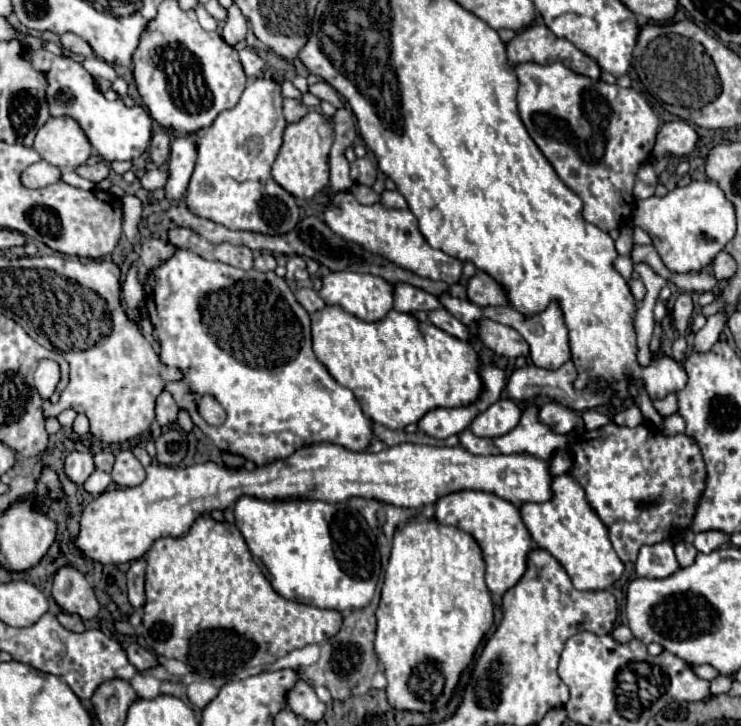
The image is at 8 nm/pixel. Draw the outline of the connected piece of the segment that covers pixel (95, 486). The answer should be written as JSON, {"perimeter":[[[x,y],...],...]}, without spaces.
{"perimeter":[[[95,470],[95,472],[85,480],[83,488],[85,488],[89,494],[99,496],[101,492],[107,490],[109,482],[111,482],[111,476],[109,476],[109,474],[105,474],[105,472],[101,472],[101,470]]]}

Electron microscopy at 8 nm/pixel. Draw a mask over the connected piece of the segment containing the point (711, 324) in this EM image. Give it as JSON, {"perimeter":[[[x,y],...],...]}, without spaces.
{"perimeter":[[[725,314],[709,316],[709,318],[707,318],[707,324],[695,334],[693,348],[699,350],[699,352],[707,352],[707,350],[719,340],[723,328],[725,328]]]}

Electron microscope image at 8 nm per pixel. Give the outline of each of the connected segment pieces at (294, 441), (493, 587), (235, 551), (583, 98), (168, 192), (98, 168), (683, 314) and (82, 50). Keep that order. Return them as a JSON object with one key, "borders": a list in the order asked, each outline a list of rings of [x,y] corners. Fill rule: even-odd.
{"borders":[[[[177,250],[167,262],[163,262],[159,268],[151,270],[149,272],[149,278],[145,282],[145,304],[147,304],[147,312],[149,312],[149,318],[155,326],[155,332],[157,332],[157,338],[159,338],[159,344],[161,344],[161,362],[167,364],[167,366],[177,366],[183,374],[183,378],[179,382],[171,382],[165,386],[165,390],[169,390],[177,402],[179,408],[185,408],[195,426],[199,426],[209,438],[211,442],[223,450],[223,452],[233,452],[233,454],[239,454],[243,458],[247,458],[249,462],[257,464],[257,466],[263,466],[263,464],[269,464],[273,460],[279,460],[279,458],[287,458],[289,454],[293,454],[297,448],[305,446],[305,444],[313,444],[313,442],[335,442],[339,446],[345,446],[349,450],[367,450],[371,440],[373,440],[373,428],[371,428],[371,420],[363,414],[361,410],[361,404],[359,400],[355,398],[355,394],[349,390],[349,388],[343,388],[339,386],[333,376],[327,372],[327,368],[315,358],[313,350],[311,350],[311,330],[309,330],[309,314],[307,310],[295,300],[293,292],[289,290],[287,282],[283,278],[279,278],[275,272],[269,272],[269,274],[263,274],[263,272],[257,272],[257,270],[241,270],[241,268],[235,268],[235,266],[229,266],[229,264],[223,264],[219,260],[203,260],[201,256],[189,252],[189,250]],[[203,394],[209,394],[213,396],[227,412],[227,420],[225,424],[221,426],[209,426],[197,412],[197,402]]],[[[477,490],[451,492],[447,496],[441,496],[435,502],[433,518],[445,526],[457,526],[459,530],[463,530],[475,538],[475,542],[481,548],[485,566],[487,566],[485,582],[493,594],[507,592],[525,574],[527,554],[533,548],[533,542],[531,542],[531,536],[529,536],[523,520],[521,520],[519,508],[513,506],[511,502],[501,500],[495,494],[477,492]]],[[[199,516],[187,536],[165,536],[151,546],[147,552],[143,612],[141,636],[147,646],[159,656],[181,660],[203,678],[223,678],[243,668],[261,668],[295,648],[329,640],[339,632],[343,622],[335,610],[319,610],[279,596],[253,562],[239,528],[227,522],[215,522],[211,516]]],[[[525,62],[515,68],[515,74],[519,78],[519,116],[529,136],[539,146],[549,164],[555,168],[563,184],[583,200],[585,222],[595,224],[603,232],[607,228],[619,228],[623,222],[631,218],[635,206],[635,198],[631,192],[635,174],[639,166],[649,158],[659,128],[659,120],[651,110],[649,102],[633,88],[621,88],[617,84],[607,84],[601,80],[579,76],[559,62],[547,66]]],[[[191,136],[175,138],[175,142],[171,144],[171,156],[167,162],[169,178],[163,188],[167,200],[181,200],[183,198],[187,184],[189,184],[189,178],[191,178],[191,172],[193,172],[193,166],[195,166],[195,160],[197,160],[195,138],[191,138]]],[[[97,162],[95,166],[81,164],[75,172],[77,172],[79,176],[83,176],[85,180],[91,180],[93,184],[99,184],[101,180],[105,180],[105,178],[109,176],[109,168],[107,168],[107,164],[103,164],[103,162]]],[[[681,294],[681,296],[675,300],[675,306],[673,306],[673,318],[675,318],[675,326],[677,326],[679,332],[685,332],[685,330],[689,328],[693,310],[695,310],[695,304],[693,304],[691,296]]],[[[71,32],[63,34],[63,36],[61,36],[61,44],[63,44],[65,48],[69,48],[69,50],[77,52],[77,54],[83,54],[83,56],[93,56],[91,46],[89,46],[89,44],[87,44],[81,36],[77,36],[77,34],[71,34]]]]}

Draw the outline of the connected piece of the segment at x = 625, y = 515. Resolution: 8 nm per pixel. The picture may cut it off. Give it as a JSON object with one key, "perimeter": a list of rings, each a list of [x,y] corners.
{"perimeter":[[[609,422],[597,428],[595,434],[579,434],[571,444],[571,454],[573,466],[569,474],[583,486],[587,502],[607,526],[609,540],[623,562],[635,562],[641,546],[665,542],[689,528],[695,514],[695,504],[705,488],[705,464],[699,446],[687,434],[663,436],[661,432],[649,430],[649,426],[627,428]]]}

